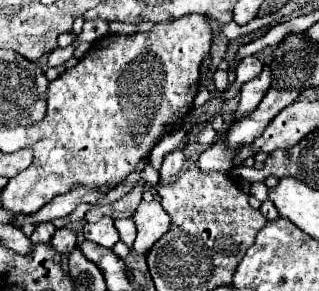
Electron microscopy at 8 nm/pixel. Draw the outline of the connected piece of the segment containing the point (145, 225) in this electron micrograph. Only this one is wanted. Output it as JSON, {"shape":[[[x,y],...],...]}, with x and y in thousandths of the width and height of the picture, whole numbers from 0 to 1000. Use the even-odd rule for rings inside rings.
{"shape":[[[445,691],[420,732],[420,766],[433,787],[433,814],[420,835],[420,863],[439,876],[458,876],[464,856],[527,794],[533,780],[533,746],[508,718],[502,691]]]}

